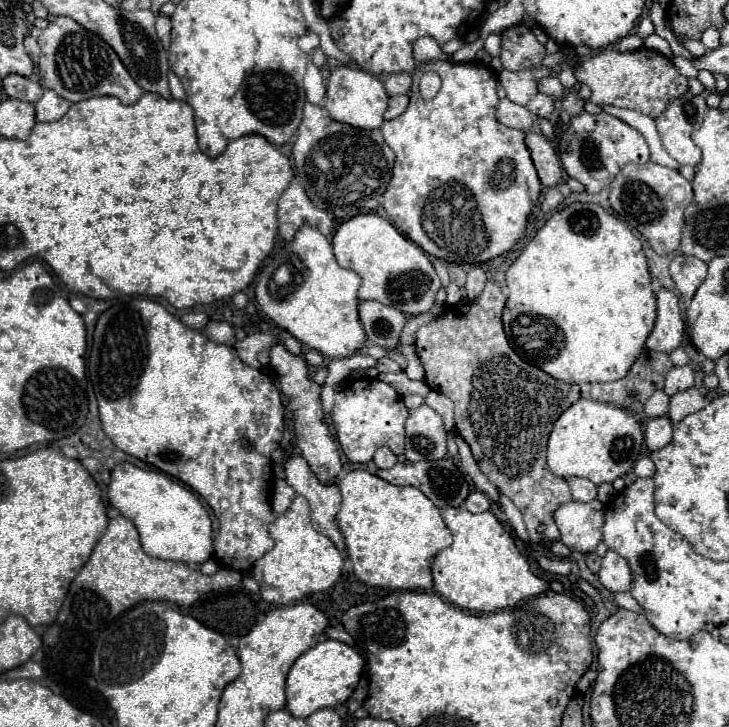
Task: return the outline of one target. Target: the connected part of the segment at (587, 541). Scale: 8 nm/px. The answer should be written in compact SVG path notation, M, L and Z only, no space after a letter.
M599 500L591 502L563 502L555 508L553 520L559 530L559 540L579 552L595 550L601 540L601 524L605 516L605 506Z

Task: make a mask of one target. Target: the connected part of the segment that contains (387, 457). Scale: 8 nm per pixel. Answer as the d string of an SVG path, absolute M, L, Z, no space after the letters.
M381 446L379 450L375 450L373 462L377 468L391 468L397 462L397 456L391 450L387 450L387 446Z

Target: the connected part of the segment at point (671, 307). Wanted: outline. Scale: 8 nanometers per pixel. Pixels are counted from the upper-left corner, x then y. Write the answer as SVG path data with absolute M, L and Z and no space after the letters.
M659 288L657 292L657 320L655 326L645 340L645 346L649 350L661 350L671 352L675 346L683 341L683 314L679 296L669 288Z

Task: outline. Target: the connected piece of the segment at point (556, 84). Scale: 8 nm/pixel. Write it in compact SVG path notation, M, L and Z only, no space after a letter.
M543 78L537 82L537 90L541 94L547 94L551 98L561 98L563 96L563 86L557 78Z

